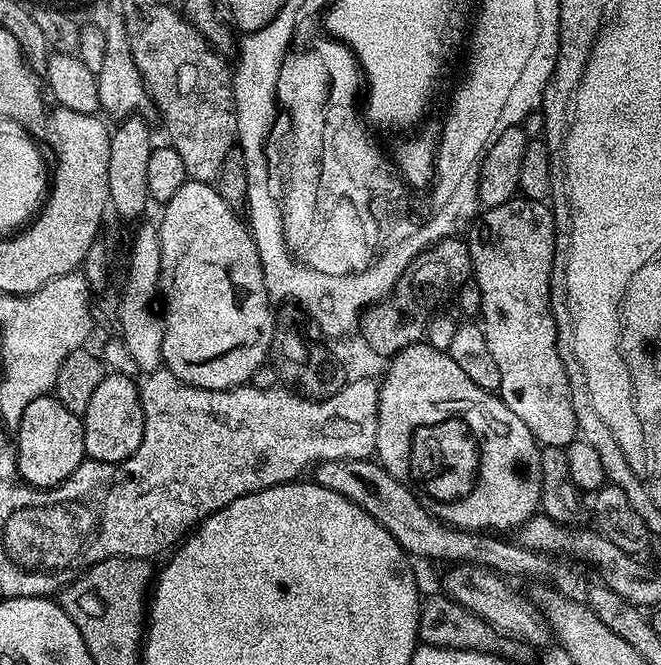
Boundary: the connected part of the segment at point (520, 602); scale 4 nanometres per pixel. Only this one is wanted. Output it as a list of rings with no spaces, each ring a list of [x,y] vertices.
[[[457,563],[449,568],[452,569],[444,580],[443,591],[474,614],[478,614],[490,627],[495,628],[499,635],[519,640],[524,646],[544,644],[550,640],[550,629],[544,617],[536,611],[535,604],[527,595],[519,596],[508,585],[511,583],[505,577],[493,572],[490,568],[482,568],[479,564]]]

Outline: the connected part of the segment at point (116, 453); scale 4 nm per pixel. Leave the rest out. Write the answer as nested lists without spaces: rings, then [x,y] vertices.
[[[109,371],[98,382],[84,415],[84,454],[87,459],[120,464],[138,450],[144,429],[140,386],[133,377]]]

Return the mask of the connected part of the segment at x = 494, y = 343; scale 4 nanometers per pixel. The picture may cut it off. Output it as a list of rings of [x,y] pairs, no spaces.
[[[513,198],[502,202],[502,206],[494,206],[493,208],[484,208],[483,211],[475,217],[474,223],[467,229],[466,243],[470,250],[470,258],[472,259],[472,276],[481,290],[481,308],[480,316],[482,317],[482,327],[484,329],[484,337],[486,338],[486,346],[490,346],[490,358],[494,358],[494,366],[498,366],[498,374],[500,375],[500,386],[498,395],[506,406],[510,406],[510,410],[514,410],[514,414],[518,414],[518,418],[522,418],[522,422],[526,422],[526,430],[530,430],[530,434],[534,434],[536,443],[544,448],[562,448],[567,449],[568,443],[573,439],[577,439],[576,423],[574,422],[574,406],[570,406],[570,382],[566,378],[566,370],[562,366],[562,360],[558,358],[558,349],[556,349],[556,328],[555,318],[552,313],[551,302],[551,266],[554,262],[554,250],[556,248],[556,217],[553,209],[548,209],[547,203],[538,200],[525,200],[523,198]]]

